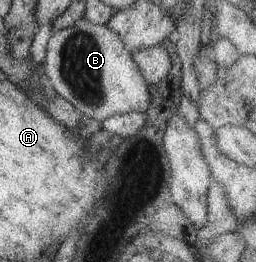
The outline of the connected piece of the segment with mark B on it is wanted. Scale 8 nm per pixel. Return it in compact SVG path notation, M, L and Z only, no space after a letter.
M83 16L71 27L52 32L45 49L45 60L40 66L49 88L66 99L72 106L90 120L101 123L106 117L134 111L149 113L151 109L151 94L148 83L141 75L132 55L126 50L123 42L107 25L95 25Z

